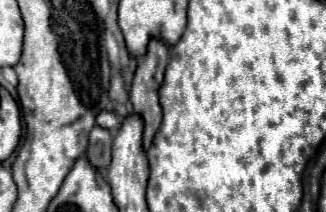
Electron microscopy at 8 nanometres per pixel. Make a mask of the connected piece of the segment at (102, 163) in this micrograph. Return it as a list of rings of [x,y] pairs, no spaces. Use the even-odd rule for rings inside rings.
[[[99,125],[93,127],[89,133],[89,147],[87,147],[87,159],[97,169],[107,169],[111,163],[111,141],[113,133],[109,129],[103,129]]]

